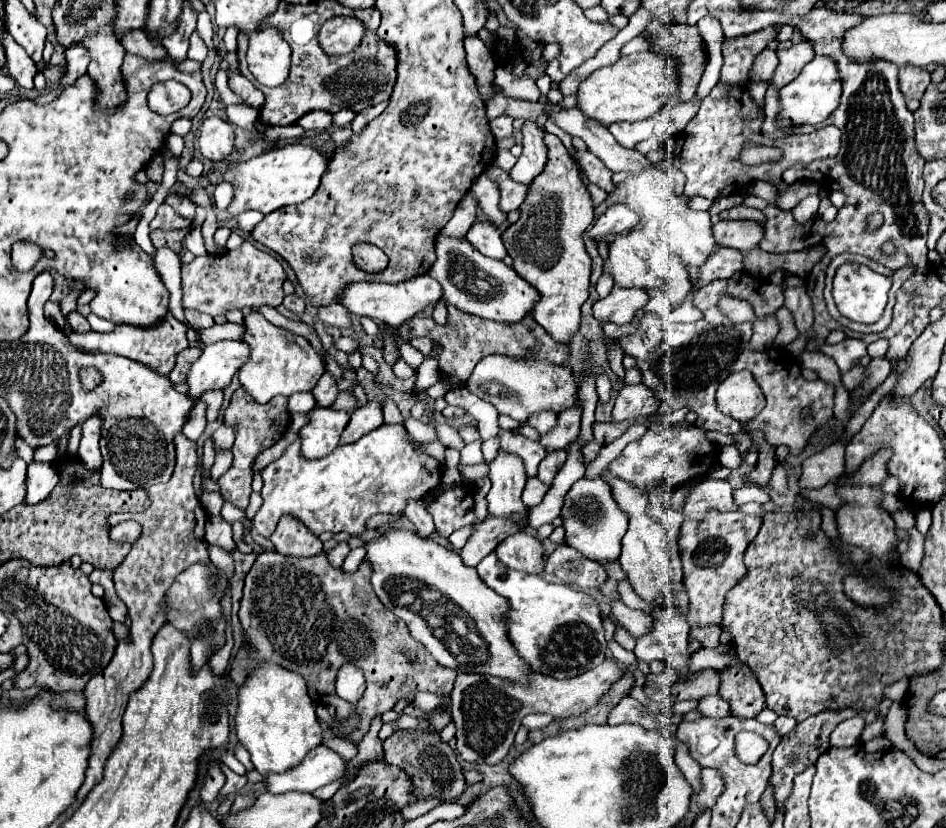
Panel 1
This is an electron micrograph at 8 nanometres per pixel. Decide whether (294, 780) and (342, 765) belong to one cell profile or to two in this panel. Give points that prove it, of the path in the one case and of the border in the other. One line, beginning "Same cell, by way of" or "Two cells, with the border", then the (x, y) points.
Same cell, by way of (318, 777)

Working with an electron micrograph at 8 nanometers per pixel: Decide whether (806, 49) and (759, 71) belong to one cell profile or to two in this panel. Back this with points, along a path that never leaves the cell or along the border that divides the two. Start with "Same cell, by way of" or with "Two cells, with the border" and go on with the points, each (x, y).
Two cells, with the border (768, 82), (771, 80), (771, 77), (774, 75), (774, 72), (777, 70), (779, 64), (777, 52)

